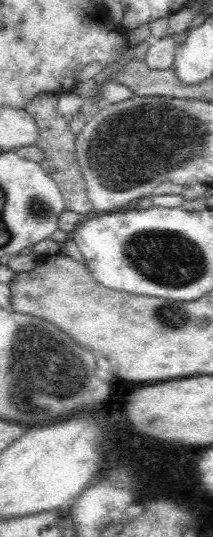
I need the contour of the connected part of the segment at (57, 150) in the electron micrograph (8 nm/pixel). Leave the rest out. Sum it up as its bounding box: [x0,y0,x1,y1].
[25,94,95,216]

